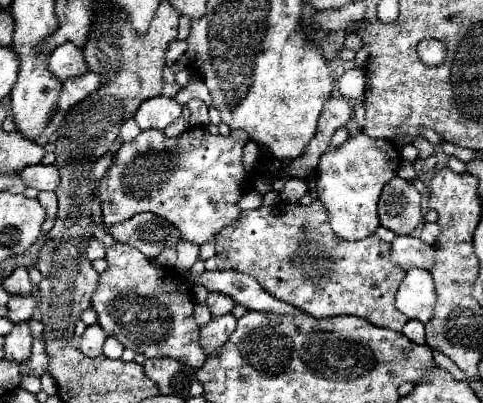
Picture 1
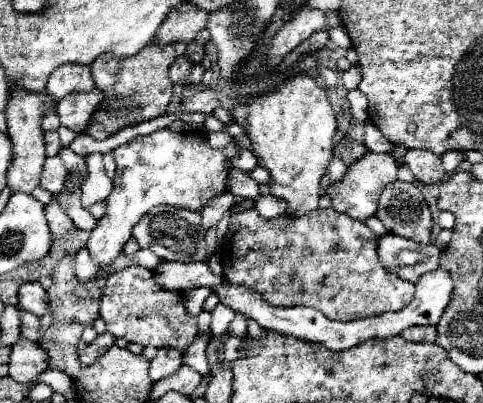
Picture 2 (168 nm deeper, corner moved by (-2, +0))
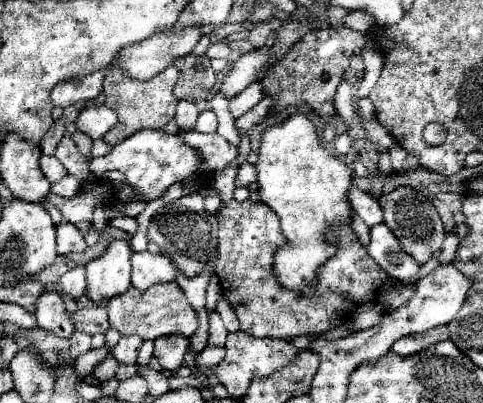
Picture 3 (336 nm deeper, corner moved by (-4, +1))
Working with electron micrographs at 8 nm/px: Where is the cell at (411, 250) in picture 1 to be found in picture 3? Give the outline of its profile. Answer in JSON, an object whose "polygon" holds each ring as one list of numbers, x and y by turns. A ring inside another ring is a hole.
{"polygon":[[385,223,371,227,371,243,367,249,381,269,399,281,415,279,421,269,421,265,409,253,403,253,403,247]]}

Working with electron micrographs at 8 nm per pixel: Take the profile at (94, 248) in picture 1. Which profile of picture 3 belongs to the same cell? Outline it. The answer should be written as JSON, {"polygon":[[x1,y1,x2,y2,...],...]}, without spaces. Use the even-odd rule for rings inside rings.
{"polygon":[[77,265,71,271,67,271,59,279,59,285,61,285,61,291,67,293,69,297,73,297,73,299,81,297,85,293,85,267]]}

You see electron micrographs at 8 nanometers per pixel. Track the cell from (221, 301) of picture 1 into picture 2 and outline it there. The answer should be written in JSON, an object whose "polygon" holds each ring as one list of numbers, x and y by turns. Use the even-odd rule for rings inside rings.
{"polygon":[[217,304,217,308,211,312,213,320,211,320,211,334,213,336,221,336,227,332,229,328,229,322,233,320,235,312,231,308,227,308,225,304]]}

